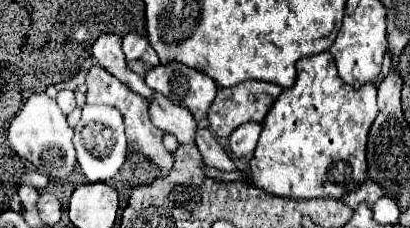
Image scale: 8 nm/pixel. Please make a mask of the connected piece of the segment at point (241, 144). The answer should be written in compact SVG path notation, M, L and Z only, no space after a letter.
M249 122L249 124L241 124L241 128L237 128L229 140L231 140L231 152L235 156L247 156L255 150L257 140L261 136L261 122Z

